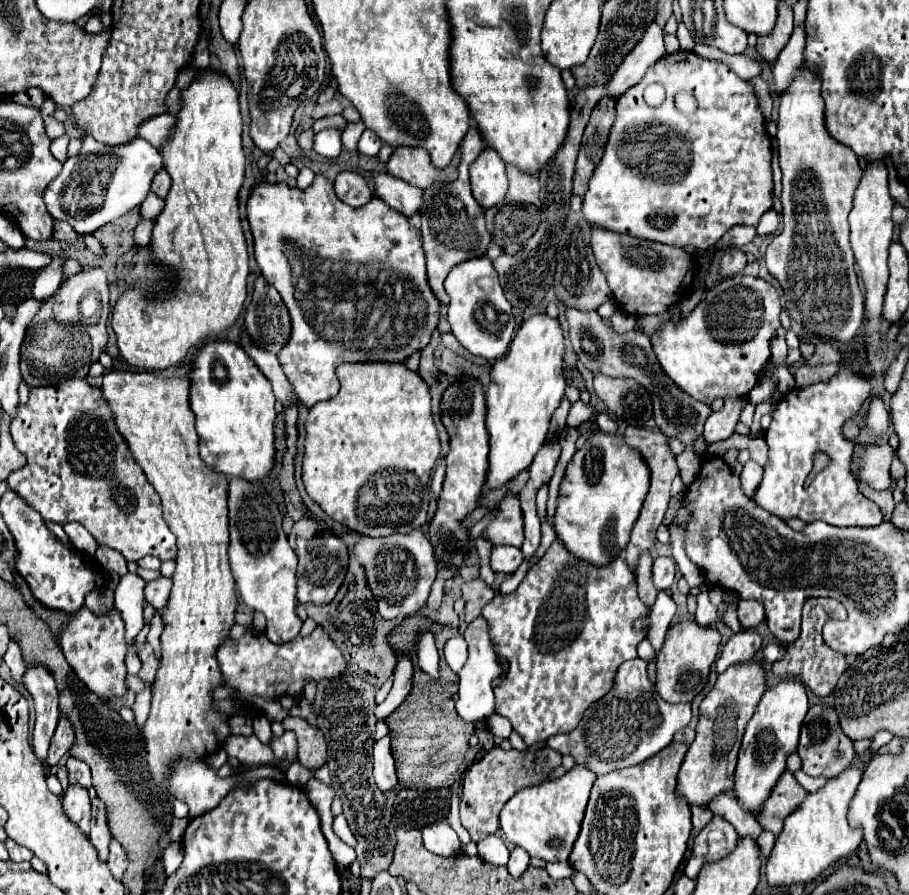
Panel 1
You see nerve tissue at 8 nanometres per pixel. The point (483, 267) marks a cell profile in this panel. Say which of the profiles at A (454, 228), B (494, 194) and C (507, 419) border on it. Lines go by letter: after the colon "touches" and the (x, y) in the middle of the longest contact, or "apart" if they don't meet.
A: touches (451, 270)
B: apart
C: touches (508, 348)

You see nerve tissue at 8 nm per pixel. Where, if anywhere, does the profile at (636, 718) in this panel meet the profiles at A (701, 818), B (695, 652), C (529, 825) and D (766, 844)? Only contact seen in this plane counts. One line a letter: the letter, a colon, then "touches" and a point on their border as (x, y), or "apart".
A: apart
B: touches (666, 700)
C: touches (588, 767)
D: apart

